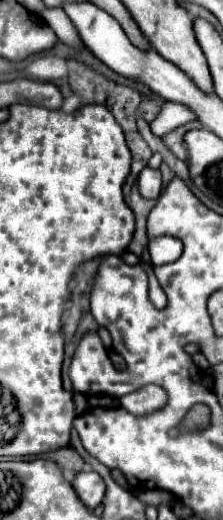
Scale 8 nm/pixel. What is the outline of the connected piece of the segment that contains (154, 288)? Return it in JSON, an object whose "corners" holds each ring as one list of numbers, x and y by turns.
{"corners":[[140,262,144,267,148,276,148,295,149,299,157,309,162,309,167,304,167,298,165,292,162,290,157,278,154,275,153,267,144,262]]}

